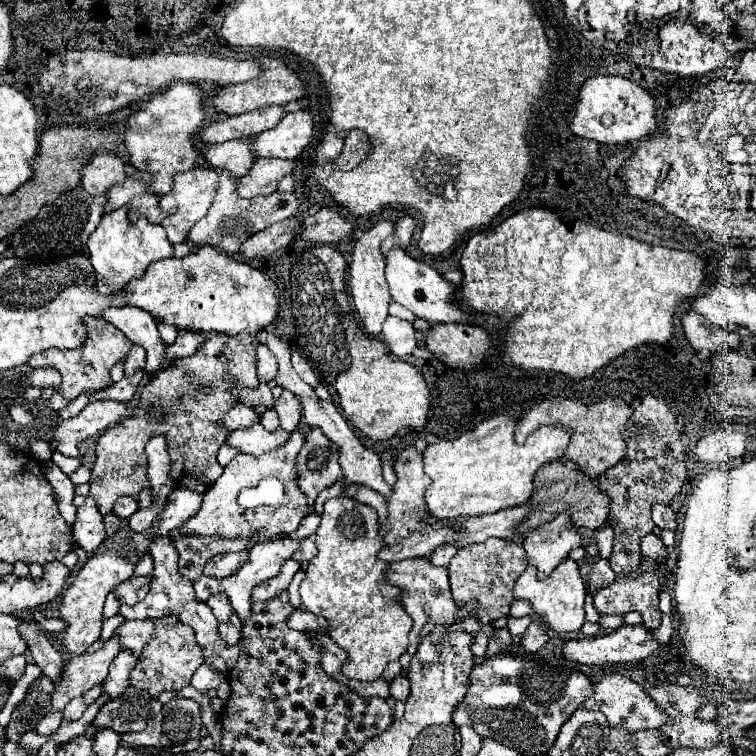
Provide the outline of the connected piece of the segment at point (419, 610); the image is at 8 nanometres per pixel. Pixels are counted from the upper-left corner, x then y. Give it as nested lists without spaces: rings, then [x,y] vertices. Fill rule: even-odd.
[[[410,558],[410,560],[402,560],[402,562],[392,562],[388,576],[390,576],[390,584],[400,586],[406,592],[400,602],[414,620],[414,626],[410,632],[410,646],[408,646],[410,654],[414,654],[418,650],[418,644],[424,636],[438,634],[440,632],[438,626],[446,628],[450,622],[474,615],[477,602],[475,600],[469,601],[471,604],[467,606],[467,609],[456,608],[456,604],[452,600],[450,586],[448,586],[448,570],[445,567],[432,566],[430,560],[426,560],[426,558],[422,558],[422,560]]]

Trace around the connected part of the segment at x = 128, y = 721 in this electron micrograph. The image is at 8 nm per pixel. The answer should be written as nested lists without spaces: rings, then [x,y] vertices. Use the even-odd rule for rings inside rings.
[[[128,686],[122,696],[106,702],[94,722],[94,730],[112,728],[118,734],[126,732],[140,732],[146,728],[148,720],[152,720],[162,710],[160,700],[148,696],[148,692],[142,692],[134,686]]]

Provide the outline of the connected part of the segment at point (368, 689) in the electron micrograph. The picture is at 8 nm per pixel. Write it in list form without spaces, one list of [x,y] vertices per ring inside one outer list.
[[[344,676],[342,684],[348,686],[350,690],[354,690],[360,696],[378,696],[378,698],[384,698],[384,700],[390,698],[390,682],[386,682],[384,678],[372,680],[372,682],[360,682],[360,680],[350,680],[350,678]]]

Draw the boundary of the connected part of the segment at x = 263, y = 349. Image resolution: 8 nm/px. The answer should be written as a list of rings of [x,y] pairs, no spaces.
[[[260,344],[258,346],[258,380],[260,382],[270,382],[276,376],[278,370],[278,362],[274,358],[274,354],[268,350],[268,346]]]

